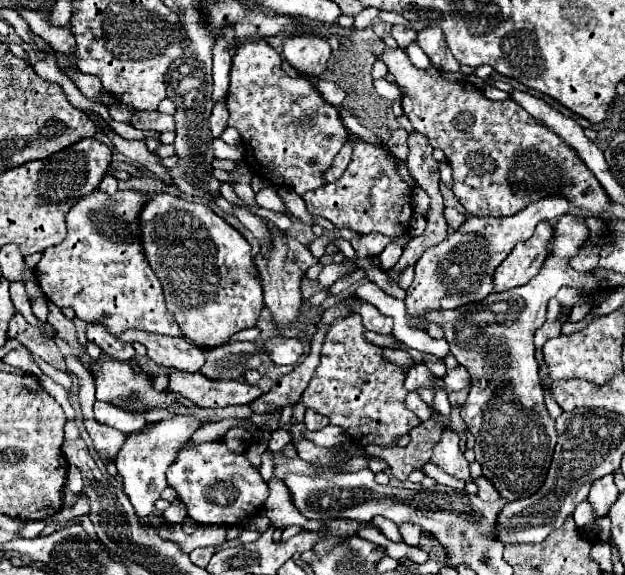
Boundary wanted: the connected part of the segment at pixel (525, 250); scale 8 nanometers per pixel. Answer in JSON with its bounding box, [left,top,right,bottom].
[494,220,554,292]

